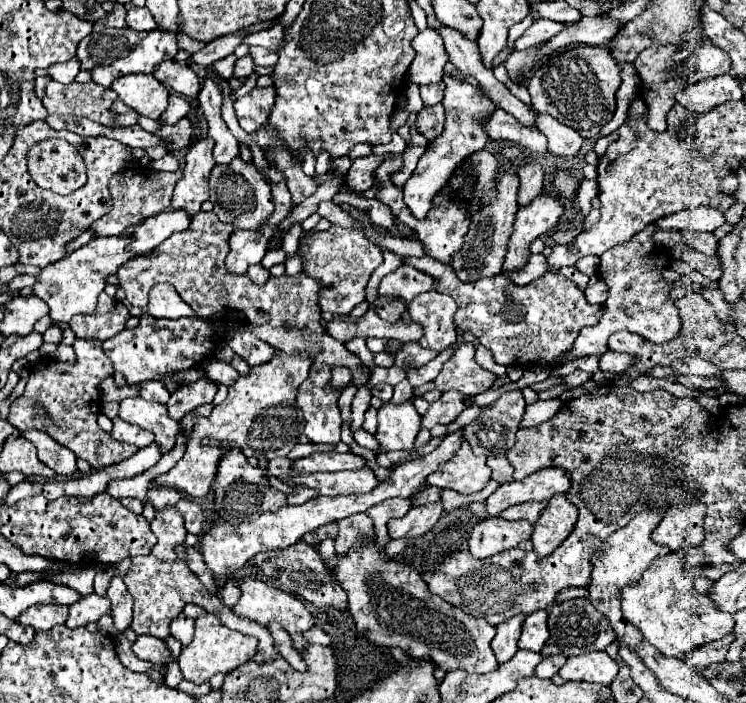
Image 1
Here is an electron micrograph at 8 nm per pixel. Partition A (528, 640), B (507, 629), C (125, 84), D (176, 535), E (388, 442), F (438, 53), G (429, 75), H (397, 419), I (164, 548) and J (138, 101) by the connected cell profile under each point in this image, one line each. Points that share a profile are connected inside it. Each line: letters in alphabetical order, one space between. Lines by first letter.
A
B
C J
D I
E H
F G

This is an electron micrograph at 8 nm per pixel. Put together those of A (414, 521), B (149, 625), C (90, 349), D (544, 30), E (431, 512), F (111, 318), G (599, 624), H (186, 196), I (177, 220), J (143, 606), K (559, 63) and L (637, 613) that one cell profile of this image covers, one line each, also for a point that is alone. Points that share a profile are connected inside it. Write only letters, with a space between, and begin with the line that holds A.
A E
B J
C
D
F
G
H
I
K
L

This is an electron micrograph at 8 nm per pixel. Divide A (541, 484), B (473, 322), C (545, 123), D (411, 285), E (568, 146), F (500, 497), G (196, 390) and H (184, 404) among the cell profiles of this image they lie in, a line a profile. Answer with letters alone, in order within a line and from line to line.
A F
B
C E
D
G H

